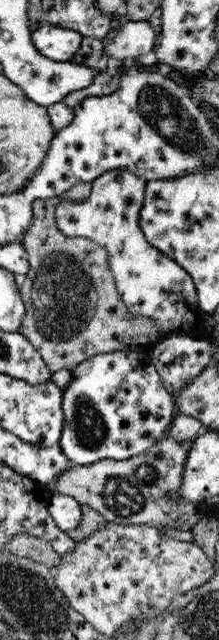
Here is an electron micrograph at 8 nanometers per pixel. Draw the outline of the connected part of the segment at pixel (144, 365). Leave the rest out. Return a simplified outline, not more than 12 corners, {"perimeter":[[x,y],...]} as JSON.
{"perimeter":[[96,354],[63,392],[74,464],[132,458],[175,402],[146,354]]}

